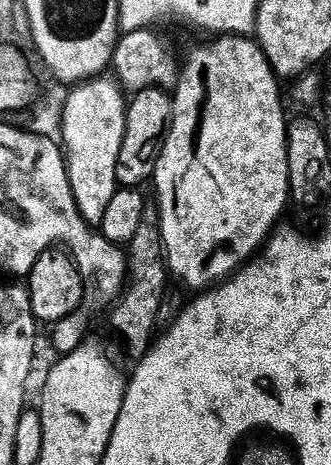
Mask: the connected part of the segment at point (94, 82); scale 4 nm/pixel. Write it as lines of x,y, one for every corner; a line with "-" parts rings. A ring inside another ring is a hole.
92,76
74,84
66,92
65,102
59,112
59,139
64,149
70,189
83,219
94,227
101,223
105,209
119,187
116,167
127,120
125,93
114,78
105,76

